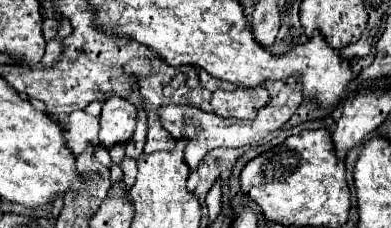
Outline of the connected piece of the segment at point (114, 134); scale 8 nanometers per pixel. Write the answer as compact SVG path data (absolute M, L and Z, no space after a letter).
M109 97L103 103L99 145L111 149L119 143L131 141L135 123L137 123L137 107L129 99Z

